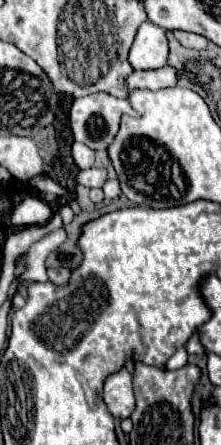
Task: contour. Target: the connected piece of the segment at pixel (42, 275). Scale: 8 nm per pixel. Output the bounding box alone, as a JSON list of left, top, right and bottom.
[21,229,65,283]

